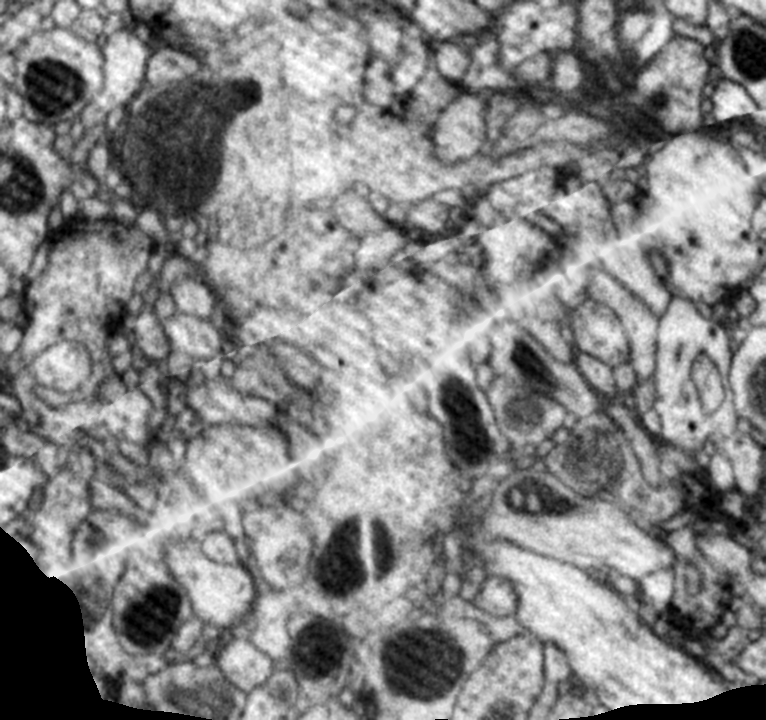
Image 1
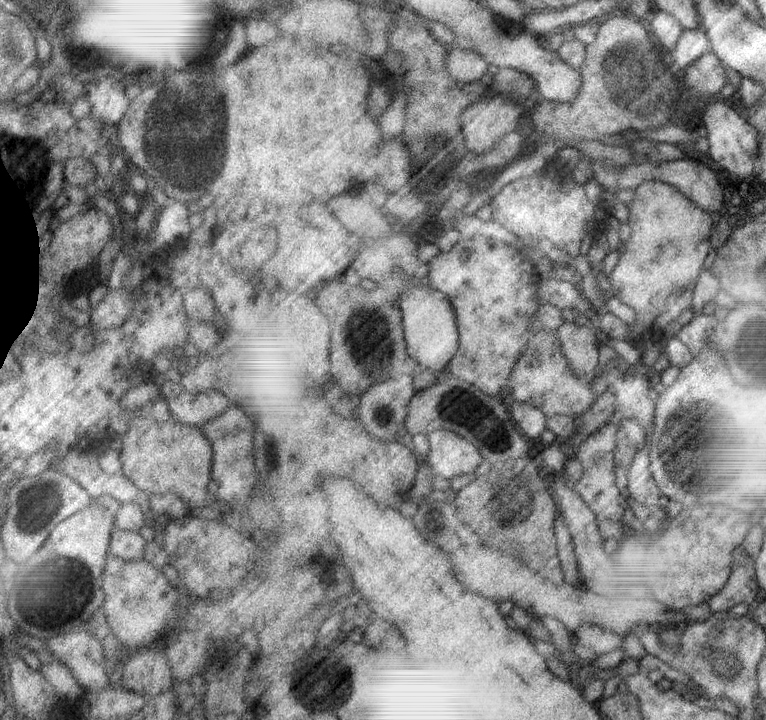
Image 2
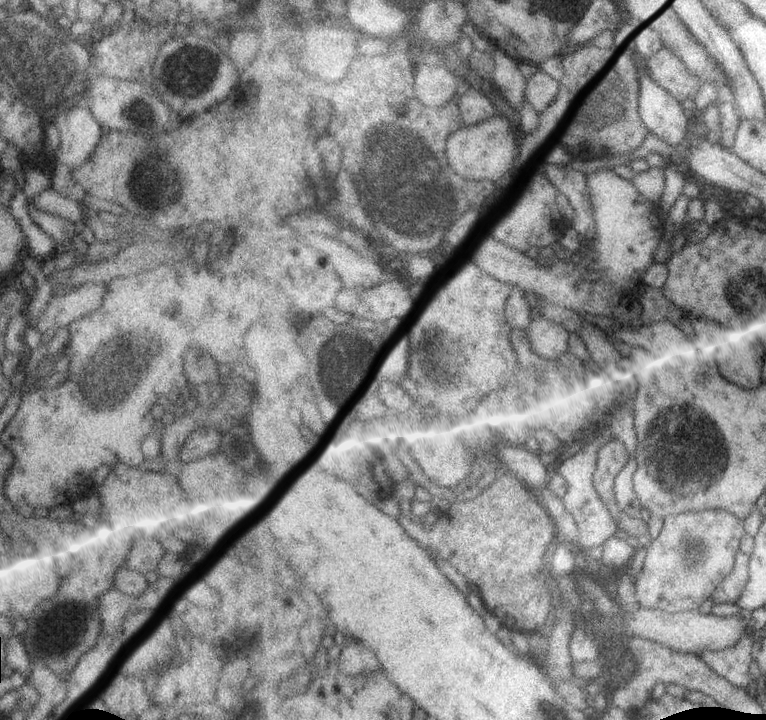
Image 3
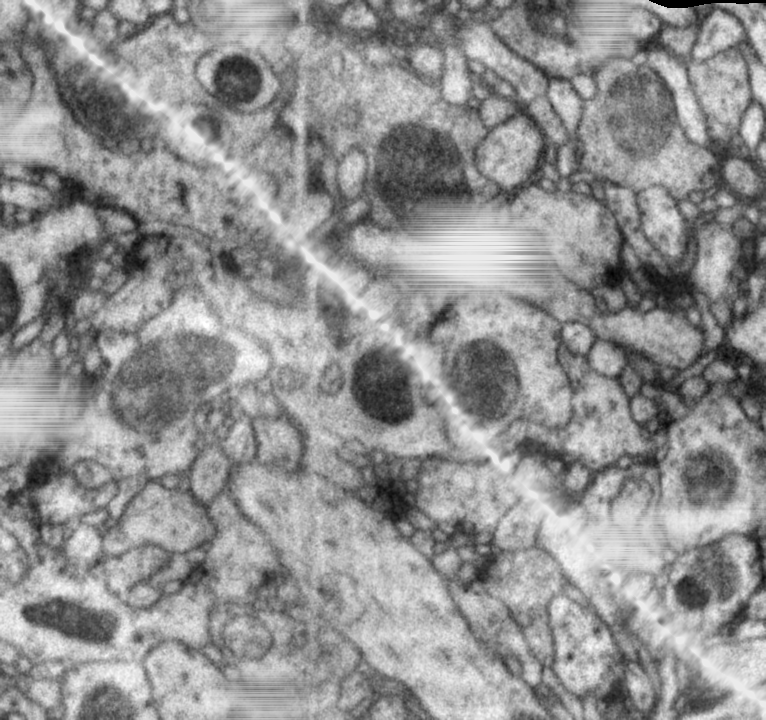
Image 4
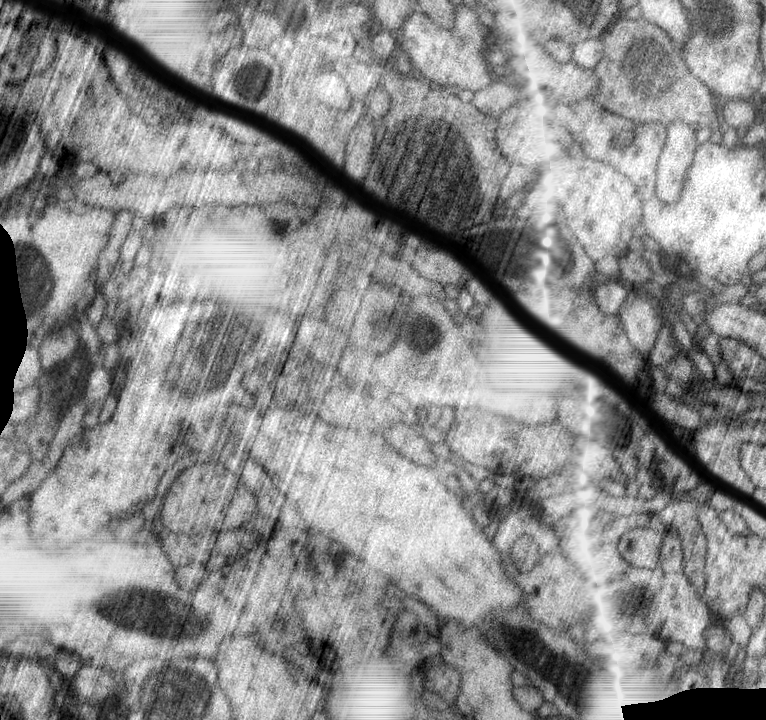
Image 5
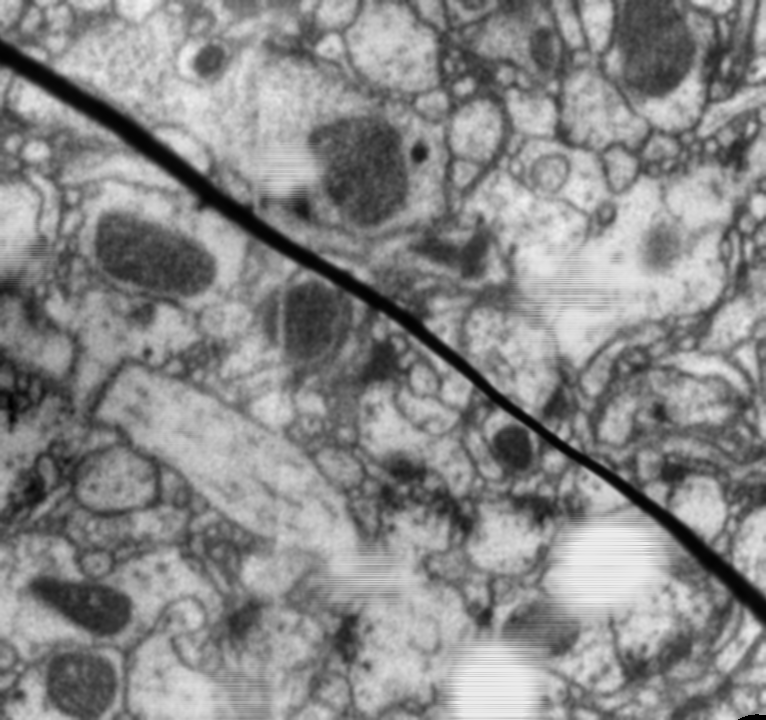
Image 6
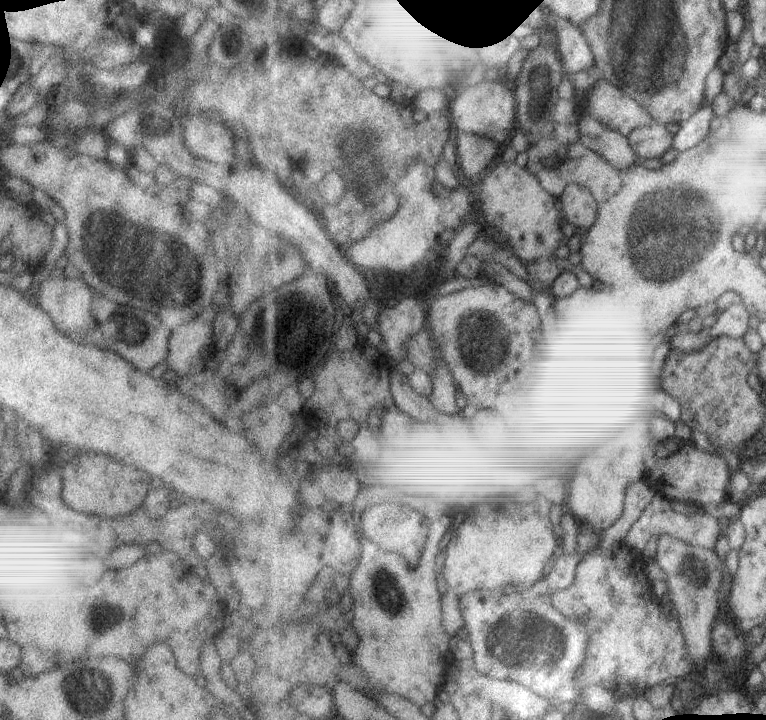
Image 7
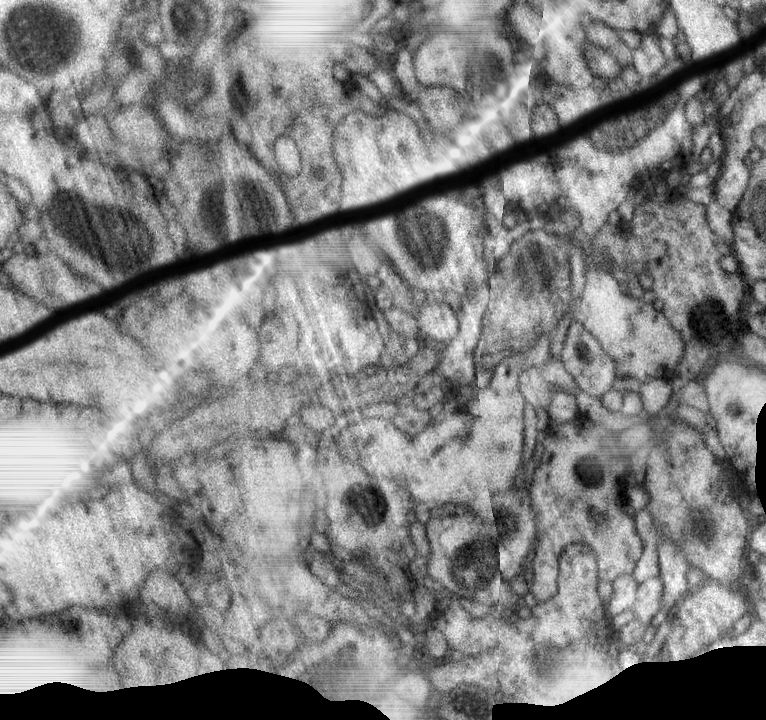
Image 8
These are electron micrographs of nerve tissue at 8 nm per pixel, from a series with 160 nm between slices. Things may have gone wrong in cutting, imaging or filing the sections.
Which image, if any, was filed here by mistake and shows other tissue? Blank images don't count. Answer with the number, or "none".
none

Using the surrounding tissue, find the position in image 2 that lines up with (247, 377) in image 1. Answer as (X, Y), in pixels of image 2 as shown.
(198, 374)

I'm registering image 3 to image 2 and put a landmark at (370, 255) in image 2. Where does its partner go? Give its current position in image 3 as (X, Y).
(353, 293)

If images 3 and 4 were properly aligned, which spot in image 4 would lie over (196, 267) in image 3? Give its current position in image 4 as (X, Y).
(238, 286)

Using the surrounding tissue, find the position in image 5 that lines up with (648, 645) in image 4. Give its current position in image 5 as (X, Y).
(707, 564)

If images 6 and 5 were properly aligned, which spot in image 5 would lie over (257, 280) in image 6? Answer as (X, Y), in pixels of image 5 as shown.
(330, 282)

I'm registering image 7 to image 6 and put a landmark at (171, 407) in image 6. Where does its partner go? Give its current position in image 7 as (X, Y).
(163, 418)

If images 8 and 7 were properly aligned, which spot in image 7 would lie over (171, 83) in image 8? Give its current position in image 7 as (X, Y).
(219, 114)

